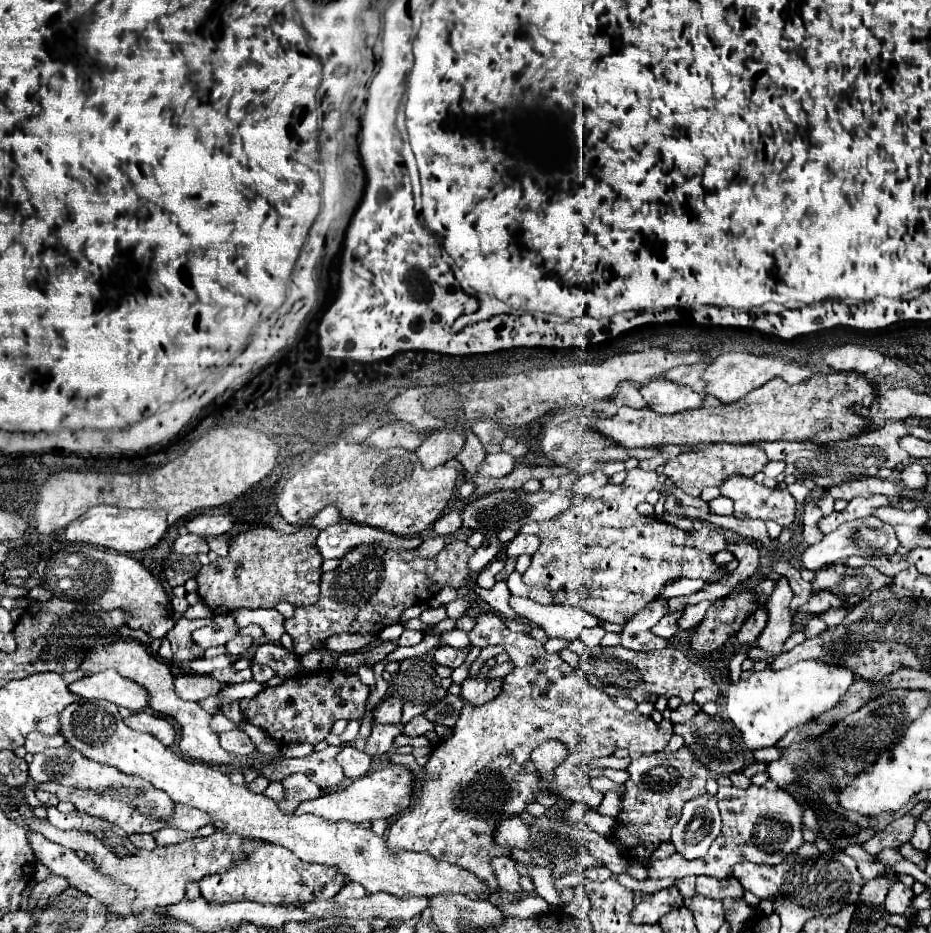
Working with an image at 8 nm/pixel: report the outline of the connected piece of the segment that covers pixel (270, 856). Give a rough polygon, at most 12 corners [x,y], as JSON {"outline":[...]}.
{"outline":[[257,844],[199,882],[207,902],[303,906],[331,900],[343,876]]}

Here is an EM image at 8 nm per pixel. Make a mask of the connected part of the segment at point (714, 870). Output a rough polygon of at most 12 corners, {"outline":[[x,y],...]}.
{"outline":[[769,780],[717,792],[723,830],[705,858],[675,852],[651,878],[731,876],[803,844],[803,808]]}

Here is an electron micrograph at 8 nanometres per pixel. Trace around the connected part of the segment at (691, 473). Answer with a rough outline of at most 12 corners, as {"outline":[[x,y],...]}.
{"outline":[[708,444],[665,462],[689,496],[769,462],[757,445]]}

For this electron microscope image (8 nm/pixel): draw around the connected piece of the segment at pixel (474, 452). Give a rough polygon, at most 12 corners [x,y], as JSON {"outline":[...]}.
{"outline":[[467,432],[465,448],[457,460],[469,474],[477,474],[487,456],[473,432]]}

